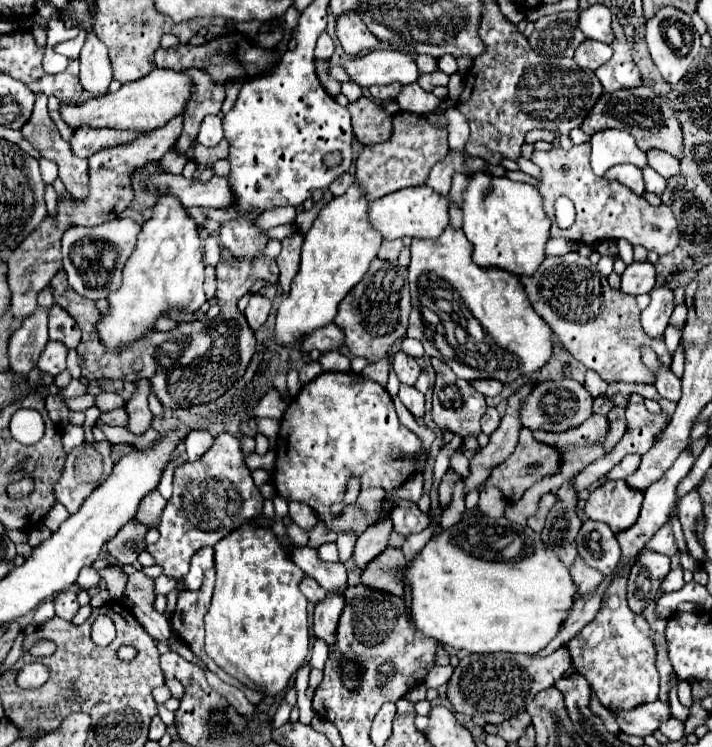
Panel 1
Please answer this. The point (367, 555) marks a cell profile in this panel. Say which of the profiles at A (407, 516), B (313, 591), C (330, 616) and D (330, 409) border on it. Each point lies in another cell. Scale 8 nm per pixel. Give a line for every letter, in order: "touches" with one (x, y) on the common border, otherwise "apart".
A: touches (391, 522)
B: apart
C: apart
D: touches (371, 525)

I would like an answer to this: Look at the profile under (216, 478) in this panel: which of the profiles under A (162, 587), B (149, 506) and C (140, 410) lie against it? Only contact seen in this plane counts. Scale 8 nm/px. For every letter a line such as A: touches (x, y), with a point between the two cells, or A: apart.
A: touches (172, 578)
B: touches (161, 514)
C: apart

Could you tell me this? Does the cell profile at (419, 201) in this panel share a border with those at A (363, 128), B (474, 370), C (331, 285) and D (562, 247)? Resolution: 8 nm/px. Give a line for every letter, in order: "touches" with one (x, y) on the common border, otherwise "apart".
A: apart
B: touches (430, 237)
C: touches (372, 224)
D: apart

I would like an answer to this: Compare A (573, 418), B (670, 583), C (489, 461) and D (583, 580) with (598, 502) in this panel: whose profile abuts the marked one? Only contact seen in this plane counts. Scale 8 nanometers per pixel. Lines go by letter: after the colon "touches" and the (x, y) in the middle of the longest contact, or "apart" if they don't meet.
A: apart
B: apart
C: apart
D: apart

